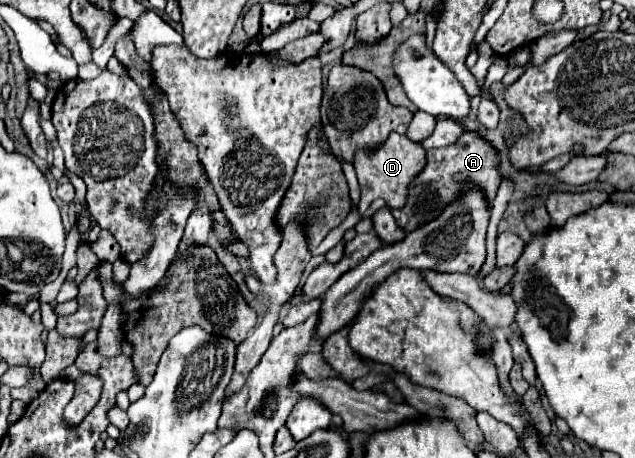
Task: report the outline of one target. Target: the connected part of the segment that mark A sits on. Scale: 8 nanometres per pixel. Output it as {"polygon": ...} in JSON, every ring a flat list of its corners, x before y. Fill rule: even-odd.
{"polygon":[[467,132,459,138,457,144,435,148,435,150,427,152,427,166,411,182,405,208,391,210,391,214,397,218,397,224,405,232,411,232,411,230,423,226,425,222,431,222,433,218,437,218,437,214,441,214,445,210,445,206,457,198,457,194,461,194,463,190,467,190,473,184,485,188,487,202,491,204,497,194,497,188,501,184,501,176,497,172,495,148,487,140,479,138,475,132]]}

